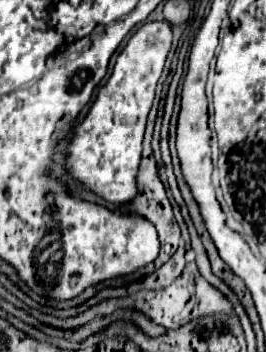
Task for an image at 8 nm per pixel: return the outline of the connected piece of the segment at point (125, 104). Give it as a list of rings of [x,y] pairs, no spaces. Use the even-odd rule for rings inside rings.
[[[165,20],[147,22],[131,36],[115,62],[111,78],[99,90],[97,100],[83,124],[77,126],[75,138],[69,146],[67,166],[71,174],[109,202],[129,202],[137,192],[135,176],[141,160],[145,122],[172,40],[171,25]]]

